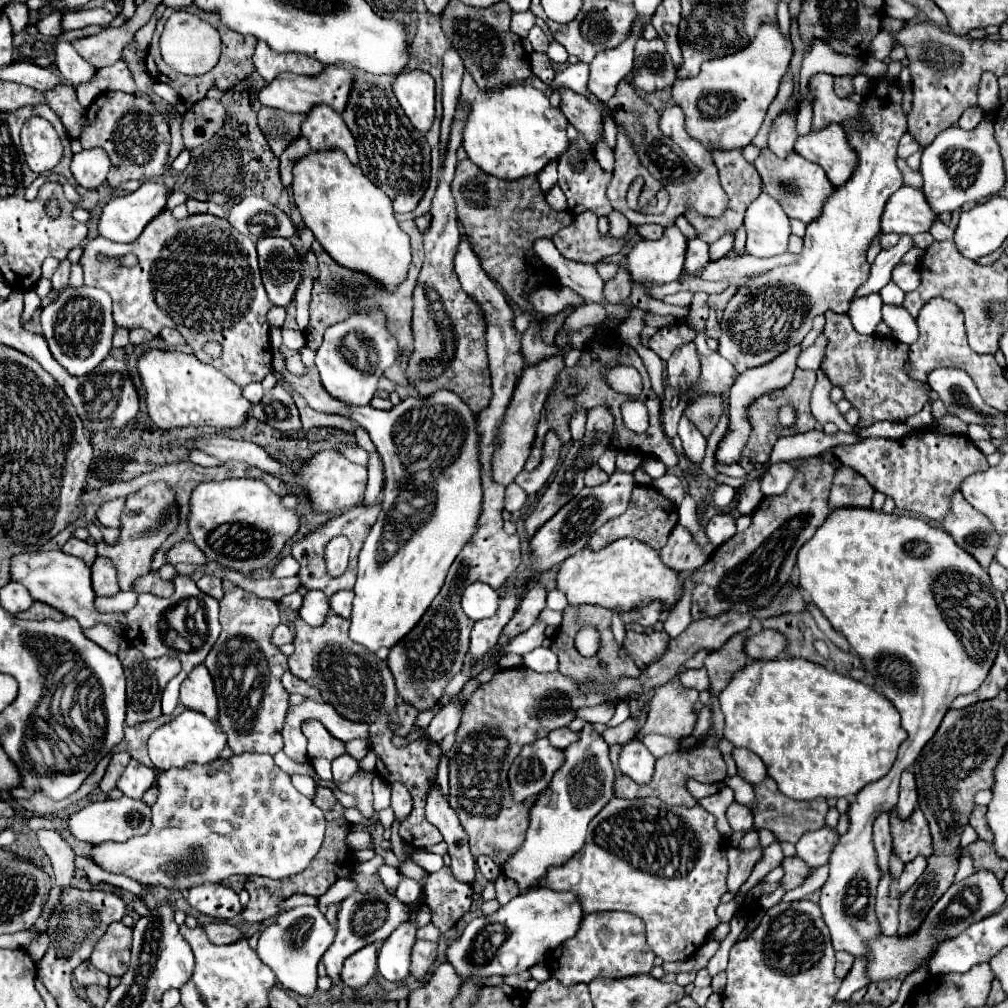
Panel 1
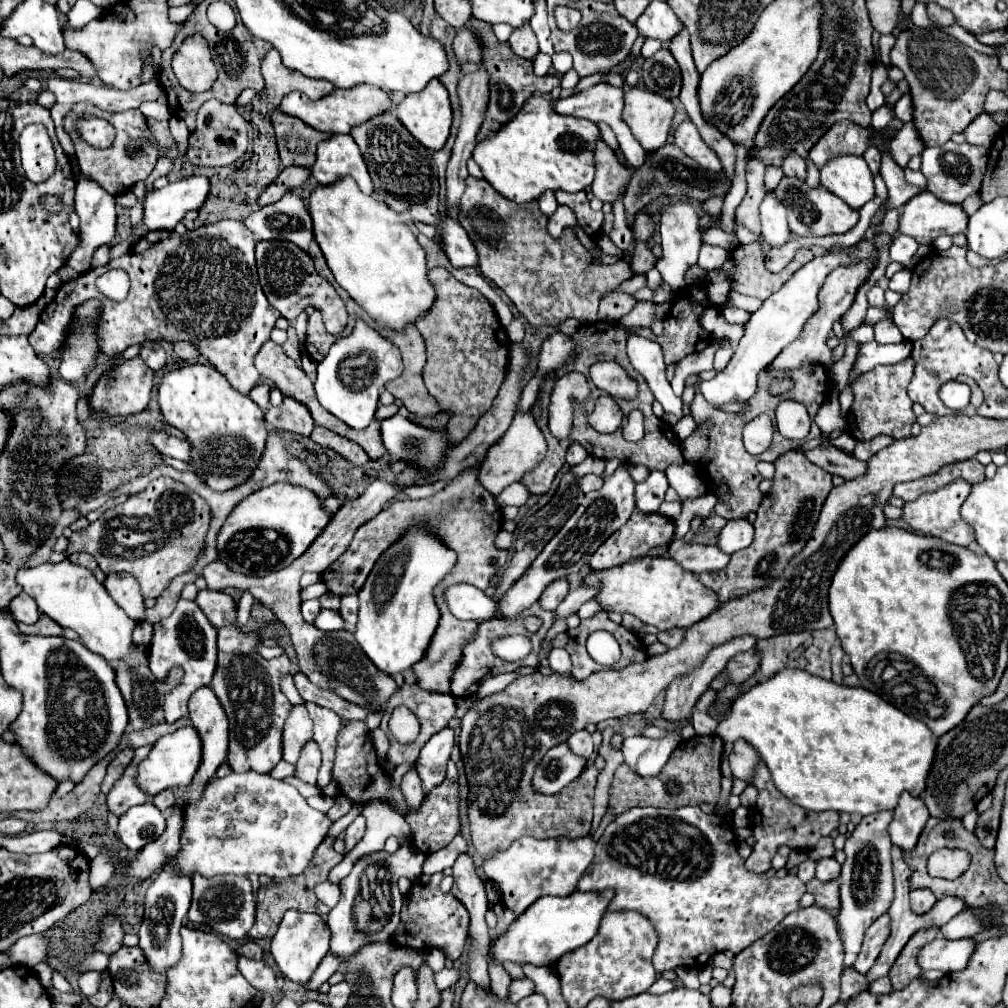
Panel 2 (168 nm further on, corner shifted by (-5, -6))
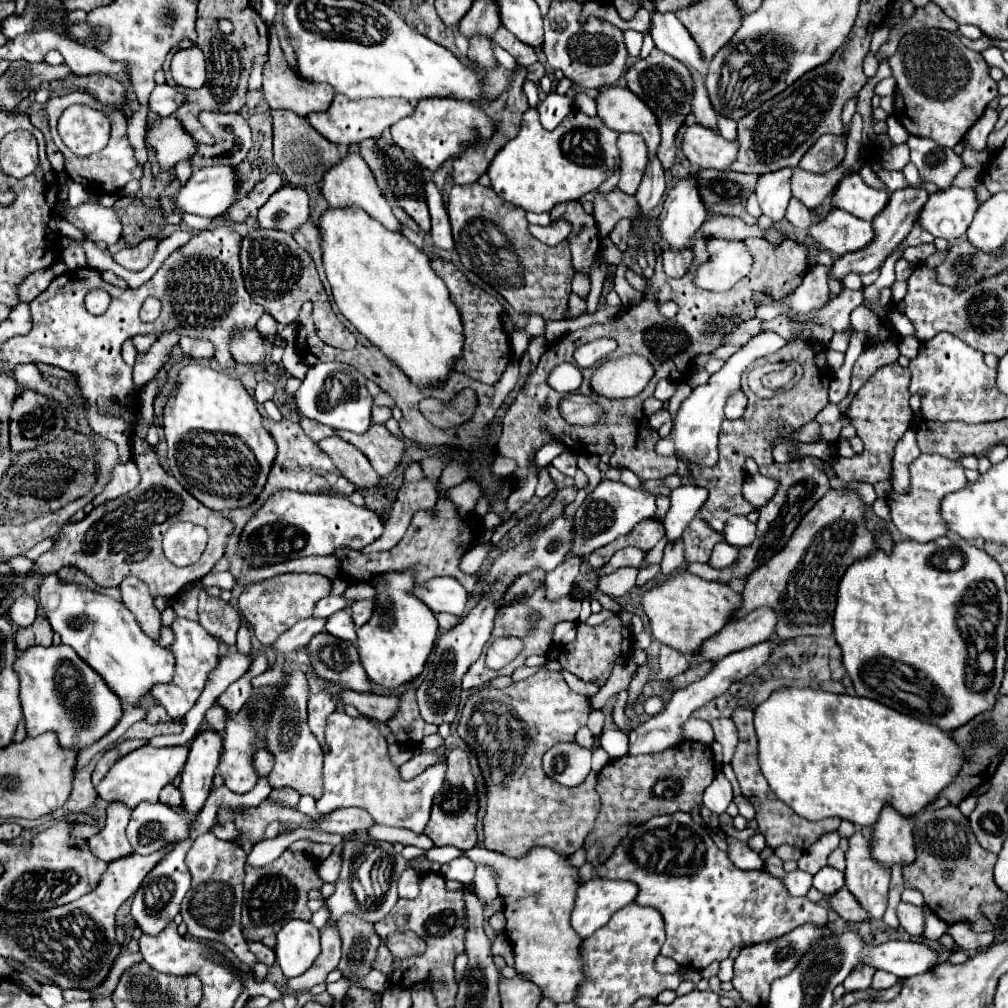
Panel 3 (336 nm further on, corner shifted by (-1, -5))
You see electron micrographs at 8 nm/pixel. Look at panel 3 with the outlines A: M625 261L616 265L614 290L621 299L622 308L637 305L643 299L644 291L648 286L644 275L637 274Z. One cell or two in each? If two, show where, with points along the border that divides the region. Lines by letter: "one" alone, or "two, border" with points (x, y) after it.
A: two, border (628, 268), (624, 272), (626, 280), (631, 286), (643, 293)

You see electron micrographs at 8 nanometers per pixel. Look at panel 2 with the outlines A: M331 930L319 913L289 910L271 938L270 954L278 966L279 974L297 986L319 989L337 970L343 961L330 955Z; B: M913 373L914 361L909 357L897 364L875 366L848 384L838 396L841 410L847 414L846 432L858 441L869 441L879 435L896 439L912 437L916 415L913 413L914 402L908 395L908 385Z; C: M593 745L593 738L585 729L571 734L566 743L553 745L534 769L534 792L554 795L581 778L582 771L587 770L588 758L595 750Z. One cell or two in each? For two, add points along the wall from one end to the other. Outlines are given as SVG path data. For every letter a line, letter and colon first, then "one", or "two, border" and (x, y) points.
A: two, border (329, 953), (316, 966), (316, 970), (306, 986)
B: two, border (849, 384), (853, 399), (847, 414)
C: two, border (566, 742), (567, 746), (574, 753), (587, 759)

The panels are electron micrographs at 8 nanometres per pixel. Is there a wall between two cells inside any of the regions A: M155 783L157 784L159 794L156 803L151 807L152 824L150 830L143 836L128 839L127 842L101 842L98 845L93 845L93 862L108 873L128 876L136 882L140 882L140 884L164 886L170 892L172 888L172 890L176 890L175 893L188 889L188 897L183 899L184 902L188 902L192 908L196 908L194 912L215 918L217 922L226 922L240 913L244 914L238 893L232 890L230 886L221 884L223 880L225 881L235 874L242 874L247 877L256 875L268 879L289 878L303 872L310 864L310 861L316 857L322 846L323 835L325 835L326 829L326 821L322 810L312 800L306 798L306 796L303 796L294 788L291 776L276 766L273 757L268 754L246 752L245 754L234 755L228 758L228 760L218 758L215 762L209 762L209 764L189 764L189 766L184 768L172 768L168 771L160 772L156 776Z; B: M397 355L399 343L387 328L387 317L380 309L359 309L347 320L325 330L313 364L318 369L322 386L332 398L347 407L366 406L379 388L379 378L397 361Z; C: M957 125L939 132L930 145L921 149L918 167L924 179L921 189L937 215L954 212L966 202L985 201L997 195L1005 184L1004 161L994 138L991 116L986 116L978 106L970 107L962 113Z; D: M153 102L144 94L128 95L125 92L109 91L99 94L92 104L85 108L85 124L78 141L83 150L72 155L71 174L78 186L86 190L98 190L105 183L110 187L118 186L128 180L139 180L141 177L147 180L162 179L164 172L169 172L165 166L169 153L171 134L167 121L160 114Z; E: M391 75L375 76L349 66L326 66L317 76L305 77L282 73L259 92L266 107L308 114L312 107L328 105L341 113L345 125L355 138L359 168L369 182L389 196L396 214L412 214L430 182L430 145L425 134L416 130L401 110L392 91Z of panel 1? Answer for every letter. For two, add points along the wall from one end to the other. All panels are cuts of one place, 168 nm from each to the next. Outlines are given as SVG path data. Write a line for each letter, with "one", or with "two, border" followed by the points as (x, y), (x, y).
A: two, border (220, 883), (208, 881), (193, 885), (188, 889)
B: one
C: two, border (986, 116), (972, 129), (967, 130), (957, 126)
D: two, border (83, 149), (99, 147), (107, 154), (110, 161), (110, 167), (106, 174), (107, 182)
E: two, border (351, 69), (352, 87), (342, 113)

